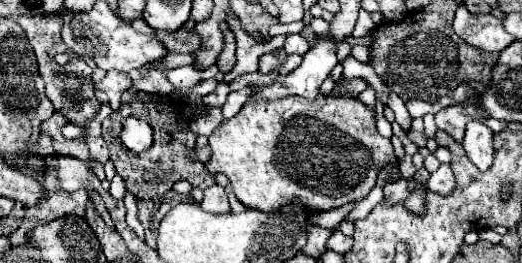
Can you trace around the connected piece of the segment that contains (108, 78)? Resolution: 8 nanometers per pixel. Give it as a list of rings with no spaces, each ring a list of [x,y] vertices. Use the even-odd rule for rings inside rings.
[[[109,71],[109,73],[97,83],[97,89],[101,89],[103,93],[107,93],[111,109],[119,109],[119,107],[121,107],[121,95],[123,95],[129,87],[131,87],[131,77],[129,77],[129,75],[119,75],[119,73],[115,73],[115,71]]]

